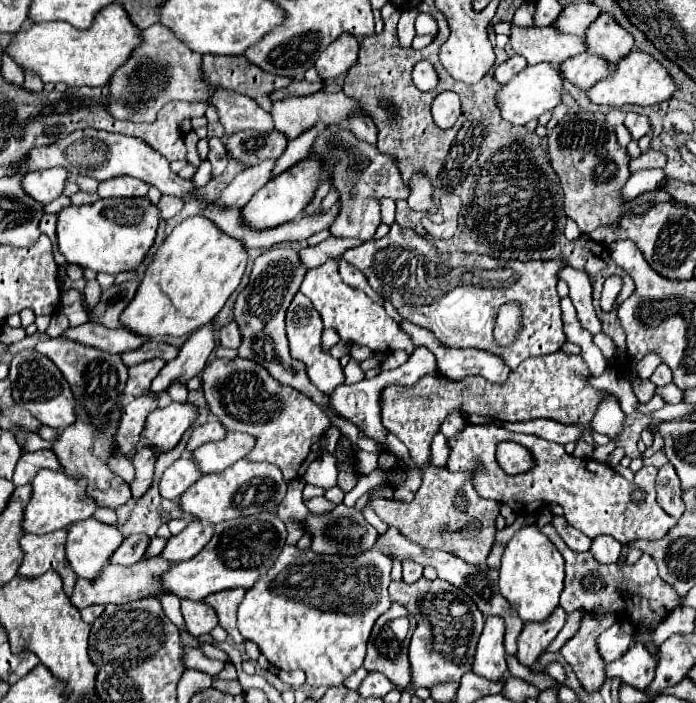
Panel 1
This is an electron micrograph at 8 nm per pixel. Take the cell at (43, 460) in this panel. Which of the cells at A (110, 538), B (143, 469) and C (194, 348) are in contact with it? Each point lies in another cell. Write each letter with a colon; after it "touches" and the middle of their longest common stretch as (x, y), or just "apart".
A: apart
B: apart
C: apart

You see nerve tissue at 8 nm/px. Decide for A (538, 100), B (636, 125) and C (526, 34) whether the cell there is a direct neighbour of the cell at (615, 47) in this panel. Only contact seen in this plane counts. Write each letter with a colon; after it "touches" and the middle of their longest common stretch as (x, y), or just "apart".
A: apart
B: apart
C: touches (586, 43)

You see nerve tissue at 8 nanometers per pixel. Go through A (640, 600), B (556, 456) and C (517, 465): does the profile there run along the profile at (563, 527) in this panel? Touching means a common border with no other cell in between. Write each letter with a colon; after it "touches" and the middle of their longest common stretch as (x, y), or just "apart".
A: touches (570, 547)
B: touches (577, 528)
C: apart

